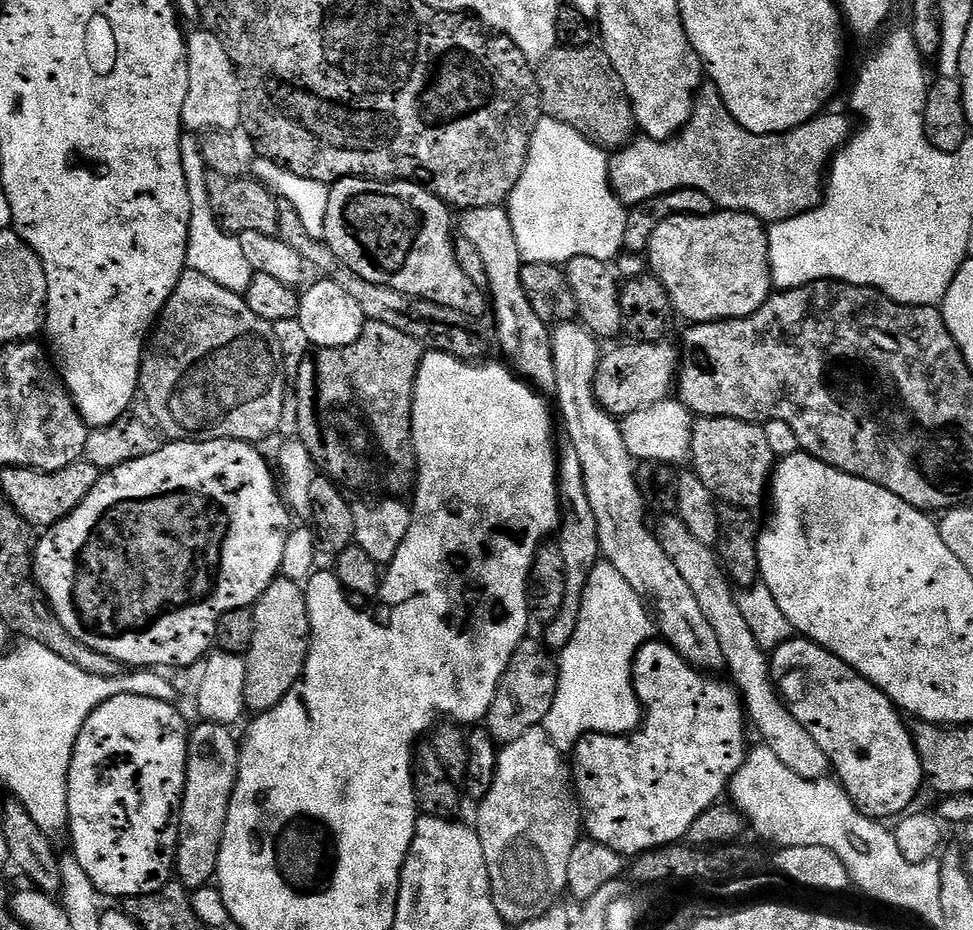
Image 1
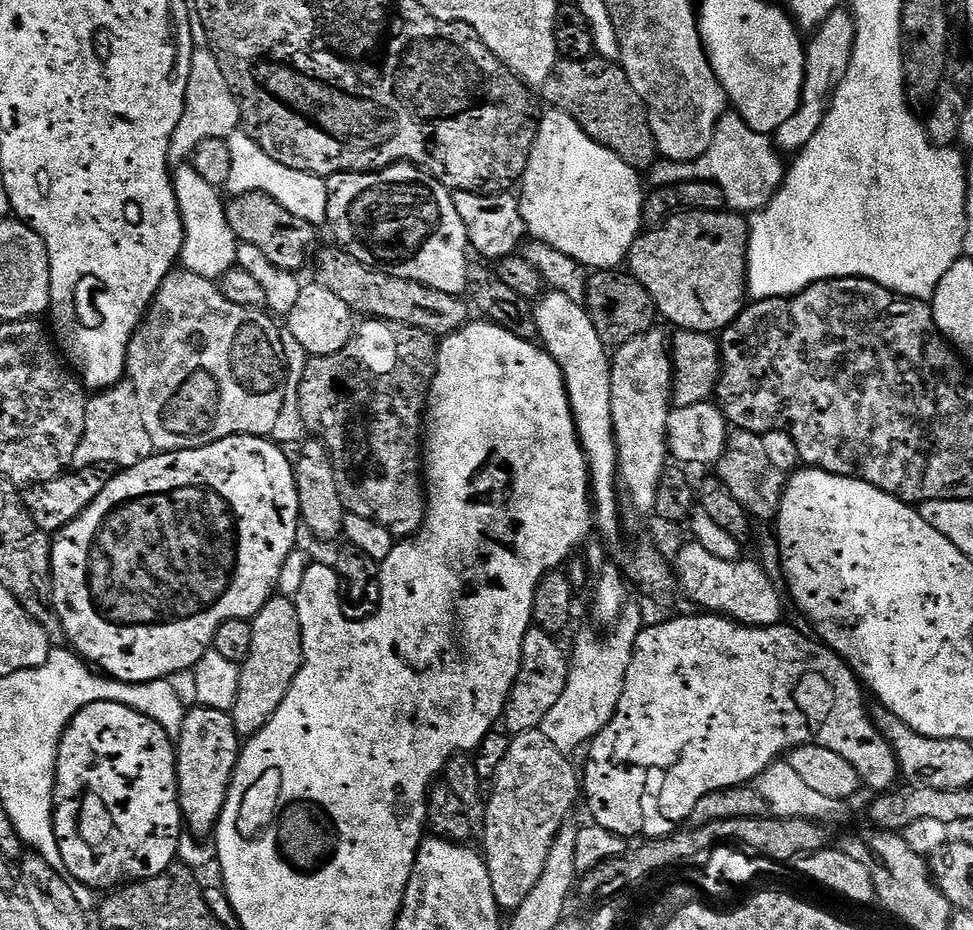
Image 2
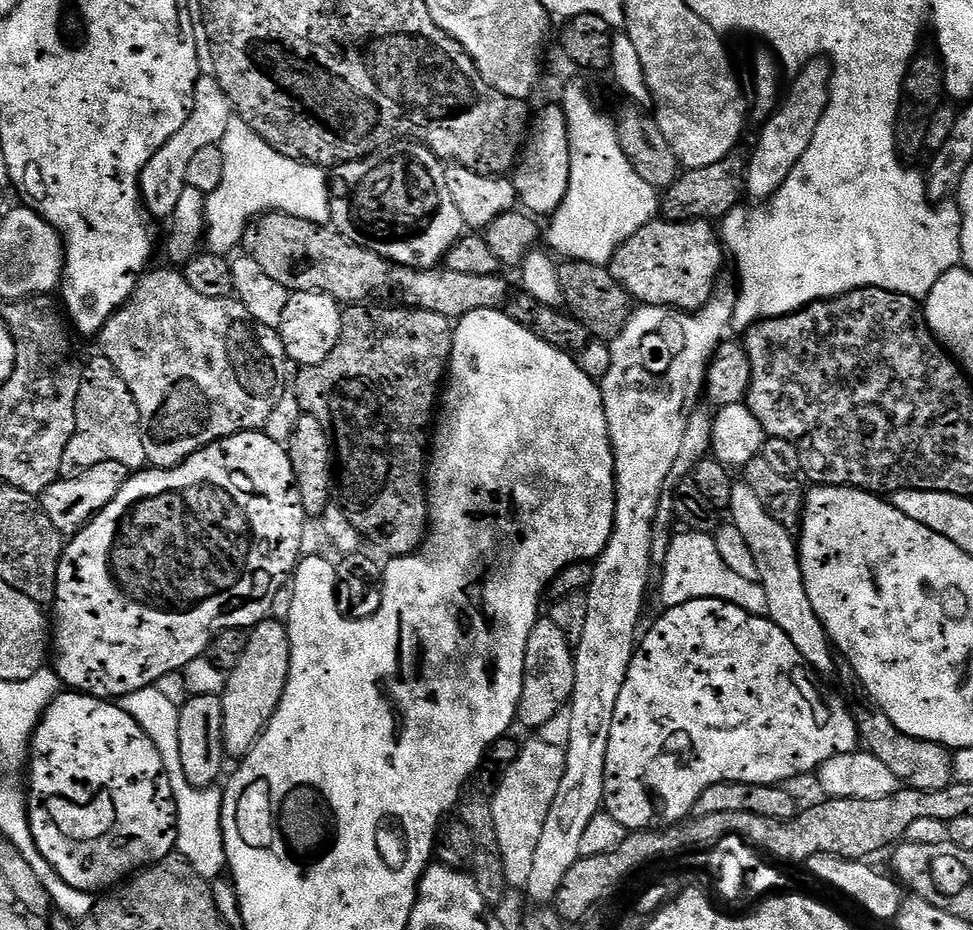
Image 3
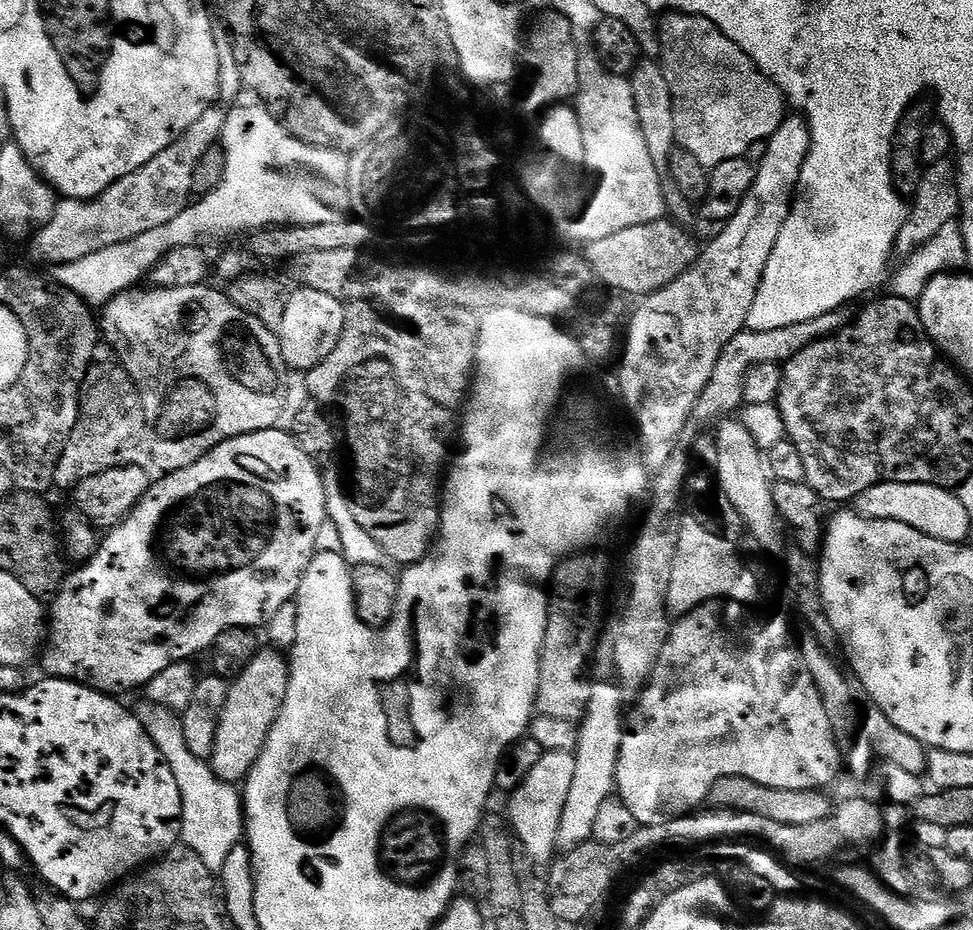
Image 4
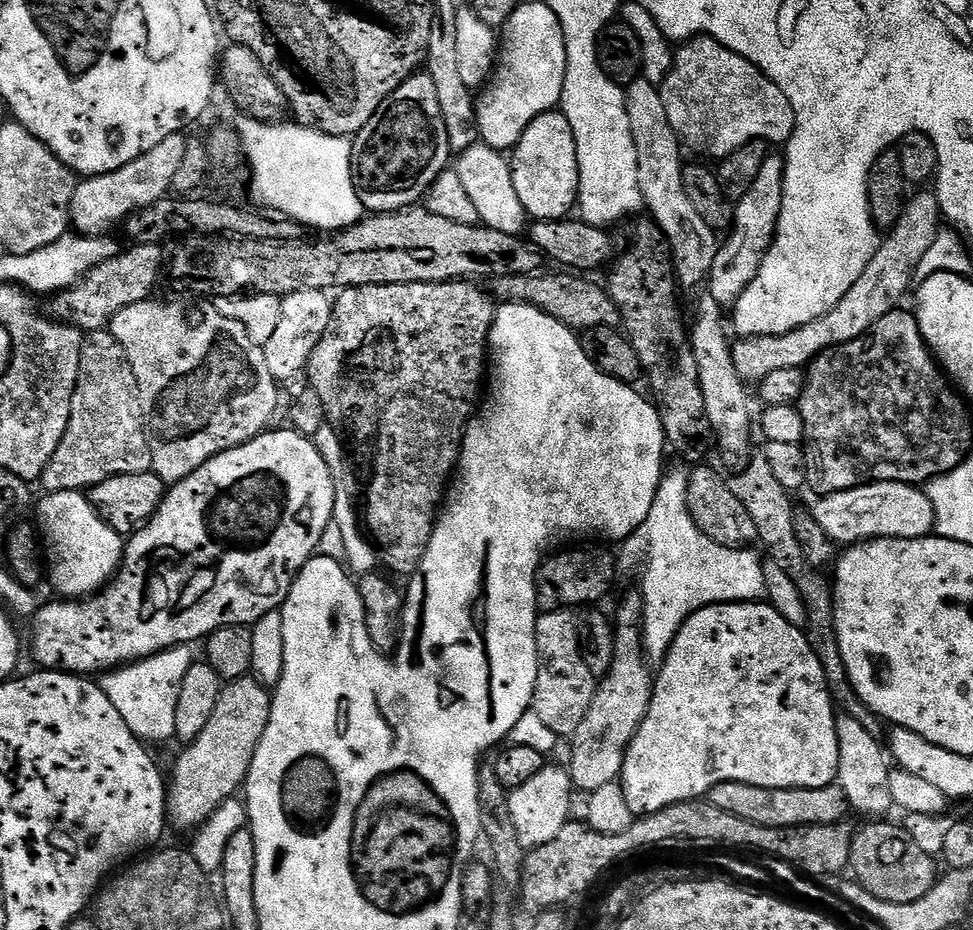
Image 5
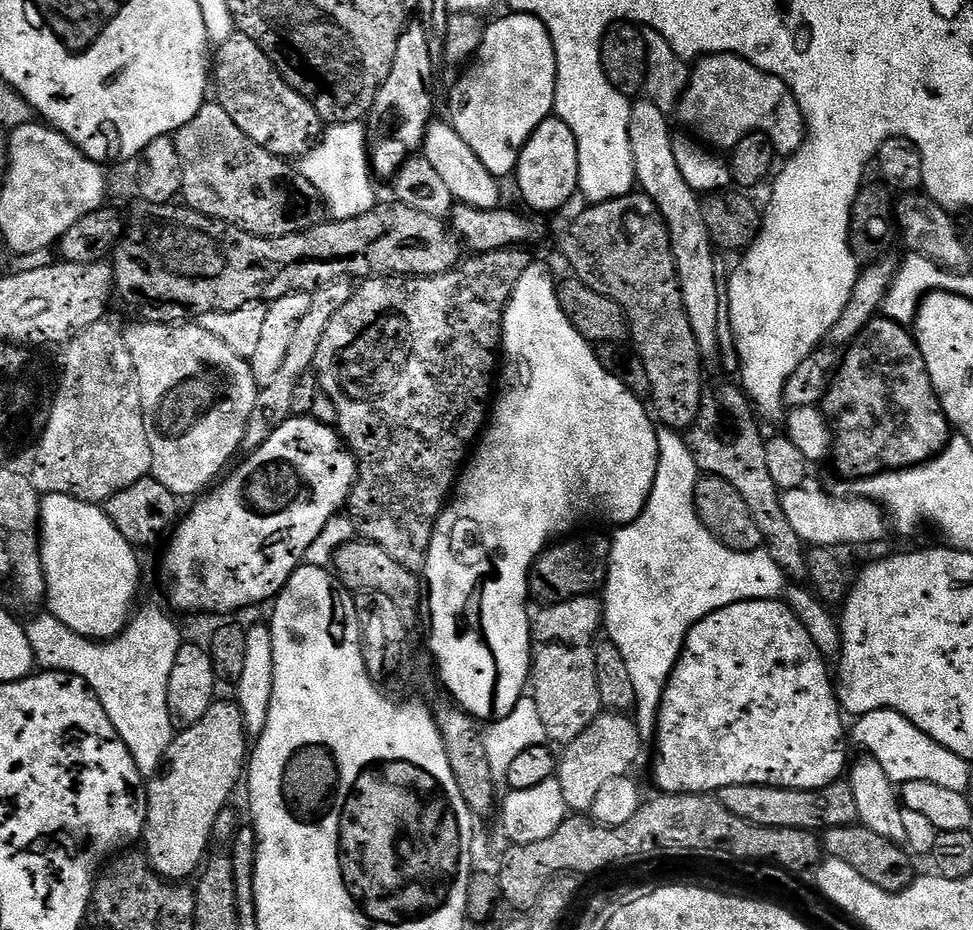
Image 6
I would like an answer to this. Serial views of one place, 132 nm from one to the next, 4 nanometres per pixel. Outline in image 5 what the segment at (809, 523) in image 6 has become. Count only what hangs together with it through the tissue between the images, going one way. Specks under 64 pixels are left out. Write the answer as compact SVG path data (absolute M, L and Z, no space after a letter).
M864 484L861 488L821 496L815 502L812 516L817 526L840 546L863 544L865 540L913 540L929 535L936 526L934 506L928 493L915 484Z

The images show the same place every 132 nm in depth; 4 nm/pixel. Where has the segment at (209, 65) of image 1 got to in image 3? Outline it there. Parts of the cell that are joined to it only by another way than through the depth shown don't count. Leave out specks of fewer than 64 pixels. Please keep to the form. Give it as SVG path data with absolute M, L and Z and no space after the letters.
M201 74L194 90L194 106L191 114L186 118L182 130L174 134L159 148L150 158L150 162L142 170L140 175L140 195L144 201L144 207L153 217L164 216L170 218L174 214L174 206L178 206L178 197L182 190L188 187L186 182L186 169L205 146L219 144L226 134L226 126L234 118L232 103L228 101L228 95L222 90L222 86L215 75Z

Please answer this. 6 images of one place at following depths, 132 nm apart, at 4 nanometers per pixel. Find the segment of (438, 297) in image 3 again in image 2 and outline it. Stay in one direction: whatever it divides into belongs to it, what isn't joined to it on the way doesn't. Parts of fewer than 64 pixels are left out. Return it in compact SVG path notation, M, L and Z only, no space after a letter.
M247 192L241 196L232 196L226 204L226 218L230 222L230 230L234 230L240 244L249 244L262 250L274 266L287 272L299 273L300 267L308 260L308 247L316 240L317 229L310 222L290 214L286 206L282 206L265 192Z

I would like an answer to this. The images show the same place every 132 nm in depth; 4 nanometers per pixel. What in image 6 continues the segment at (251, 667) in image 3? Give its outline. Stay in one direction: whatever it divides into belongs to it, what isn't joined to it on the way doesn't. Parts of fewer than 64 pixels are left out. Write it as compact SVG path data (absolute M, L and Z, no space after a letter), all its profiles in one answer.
M224 698L217 699L215 704L210 706L210 710L206 710L206 715L202 717L202 722L194 722L194 726L177 731L172 738L172 744L166 750L164 760L160 763L160 769L156 771L155 776L147 781L146 791L148 794L148 809L146 810L146 822L144 823L144 834L142 837L142 848L148 858L148 863L151 864L158 875L163 876L164 879L173 882L184 882L189 878L187 876L195 877L201 871L202 865L205 863L206 857L209 855L208 843L213 843L214 837L212 831L214 830L214 822L218 822L218 814L222 814L222 810L229 807L230 801L228 799L232 796L232 791L236 787L241 787L242 781L246 776L246 765L250 759L250 737L246 726L242 722L242 710L231 699L224 700Z

